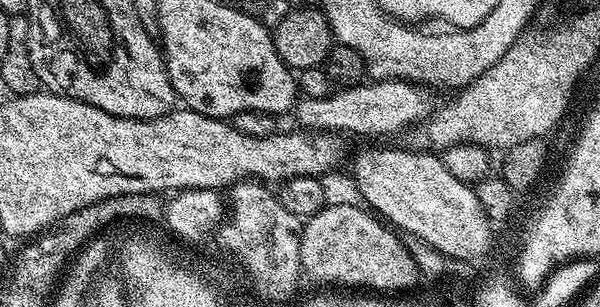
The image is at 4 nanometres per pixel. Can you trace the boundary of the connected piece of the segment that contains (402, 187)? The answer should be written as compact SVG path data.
M372 146L369 150L362 151L353 160L350 178L356 182L361 199L365 203L368 201L367 205L385 223L399 228L403 233L412 233L420 237L426 244L432 245L447 257L468 259L471 255L476 255L487 242L493 241L494 226L488 221L486 212L482 212L482 204L478 204L475 189L455 176L450 176L446 164L442 164L442 160L435 153L411 148L403 149L395 150L392 146Z

